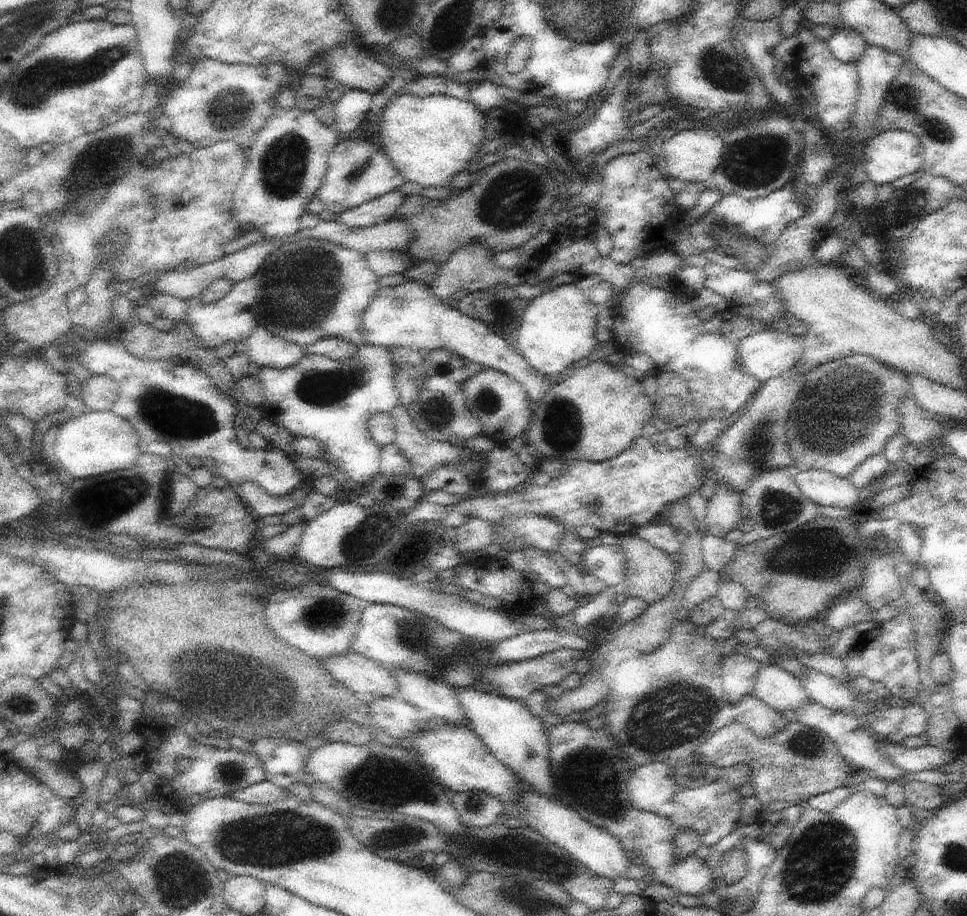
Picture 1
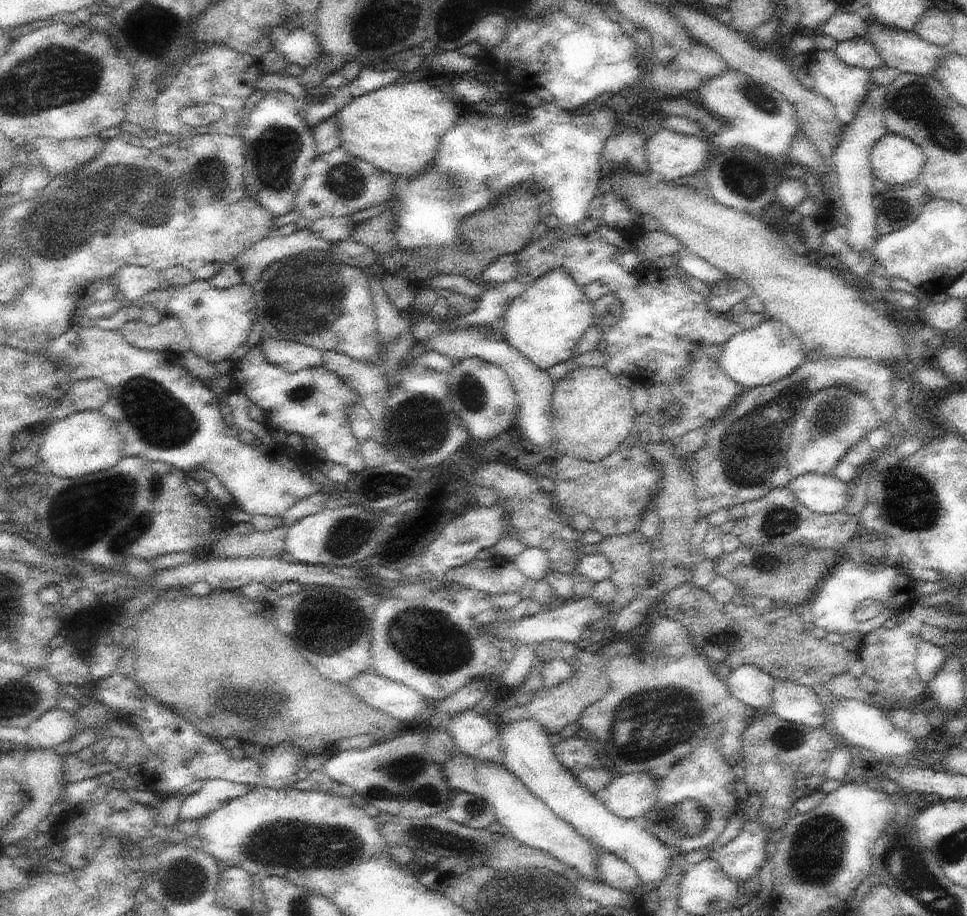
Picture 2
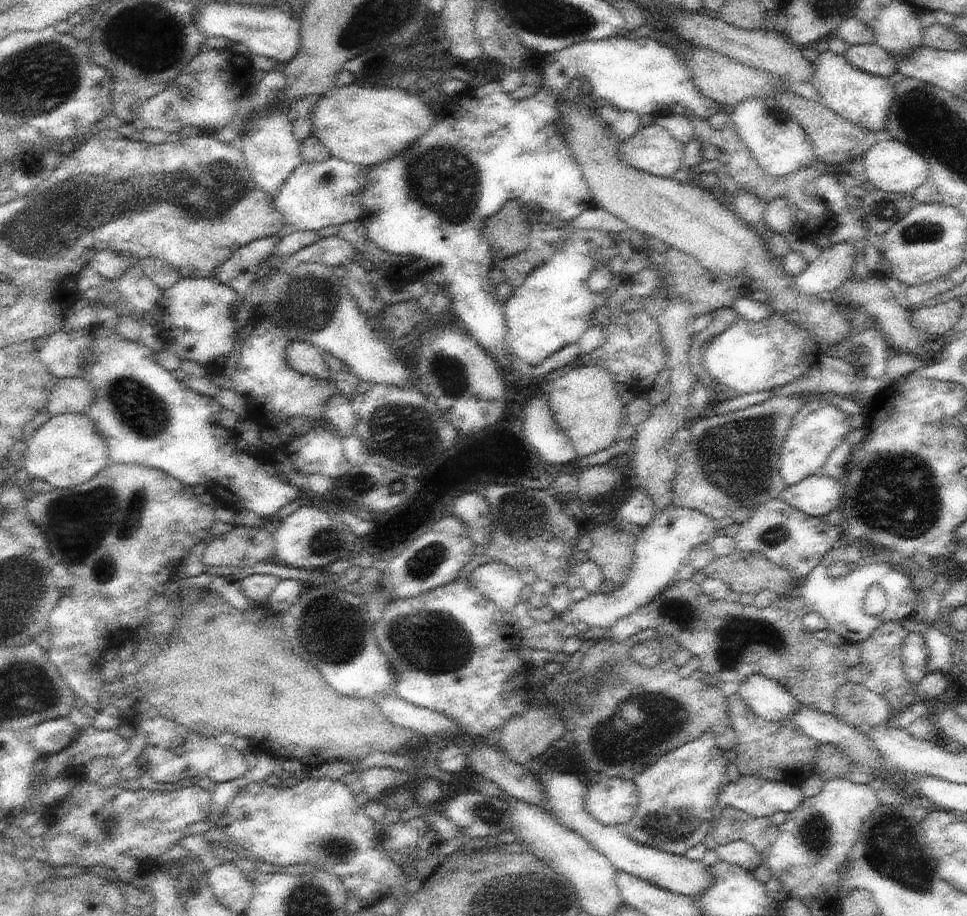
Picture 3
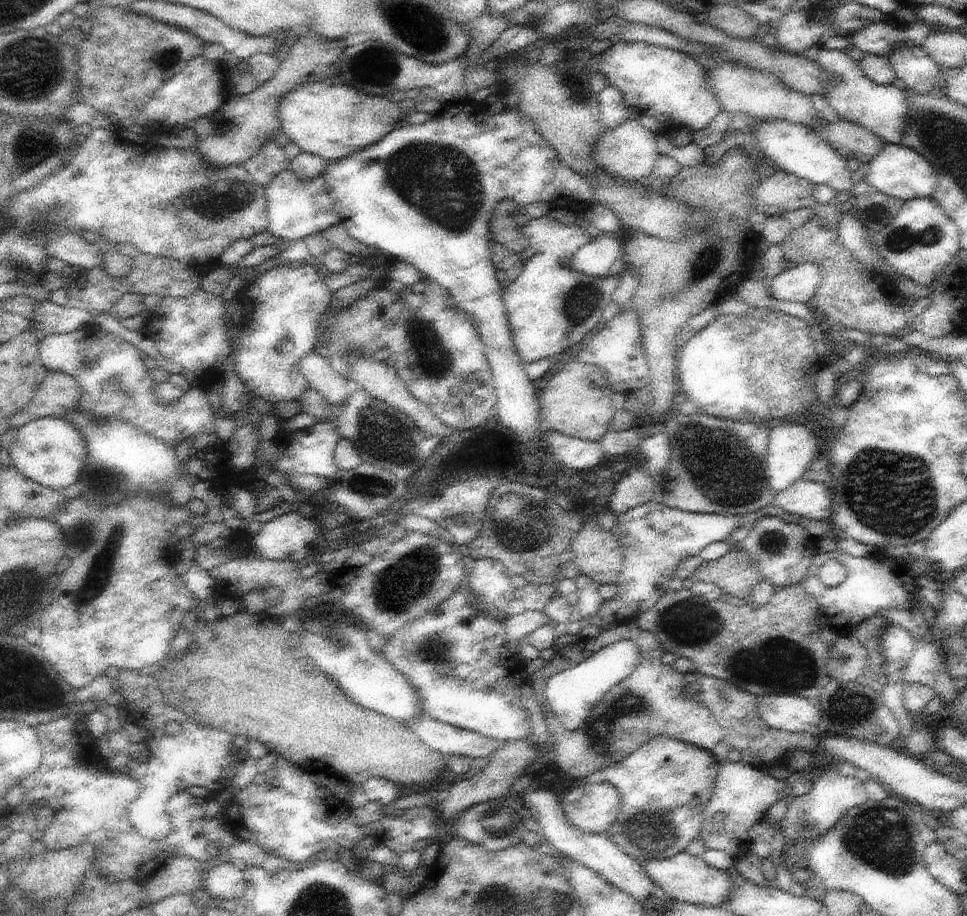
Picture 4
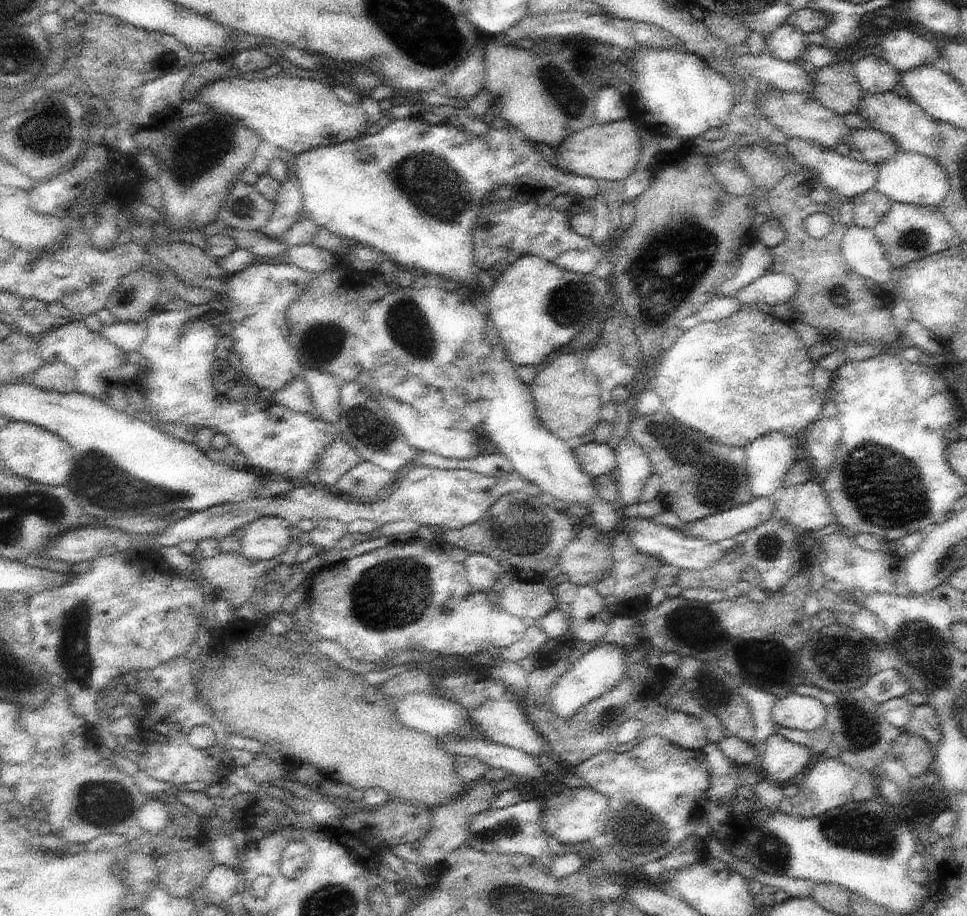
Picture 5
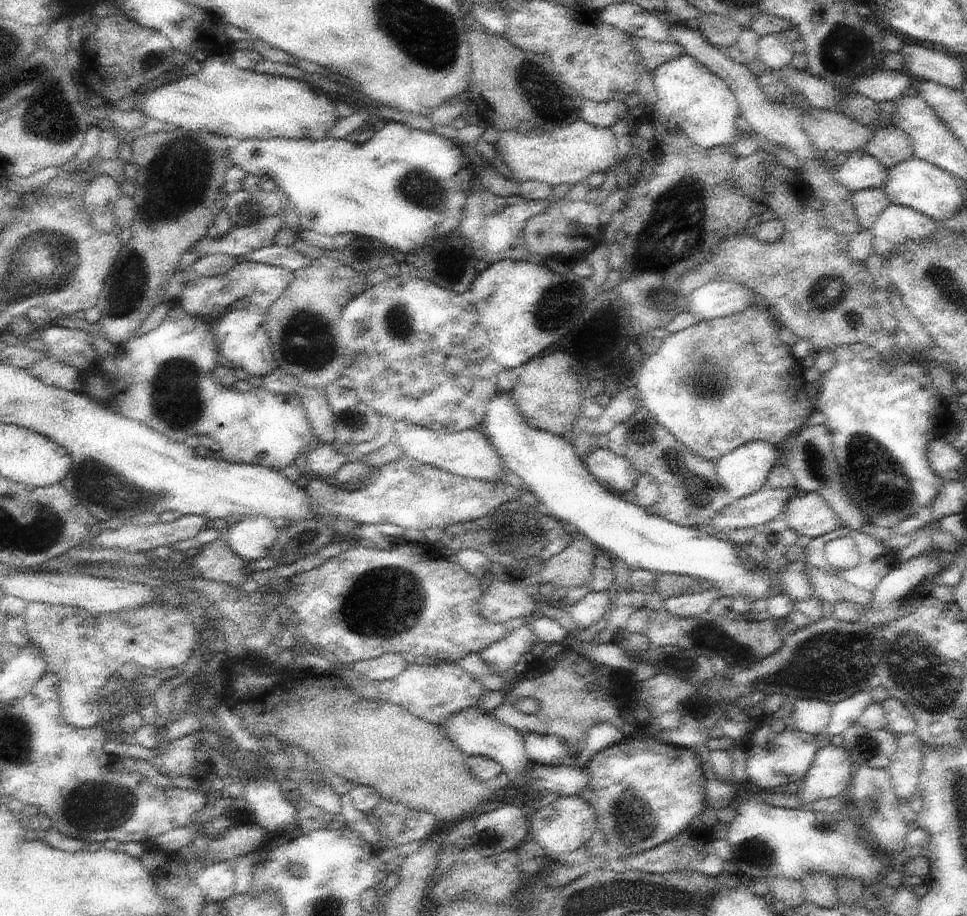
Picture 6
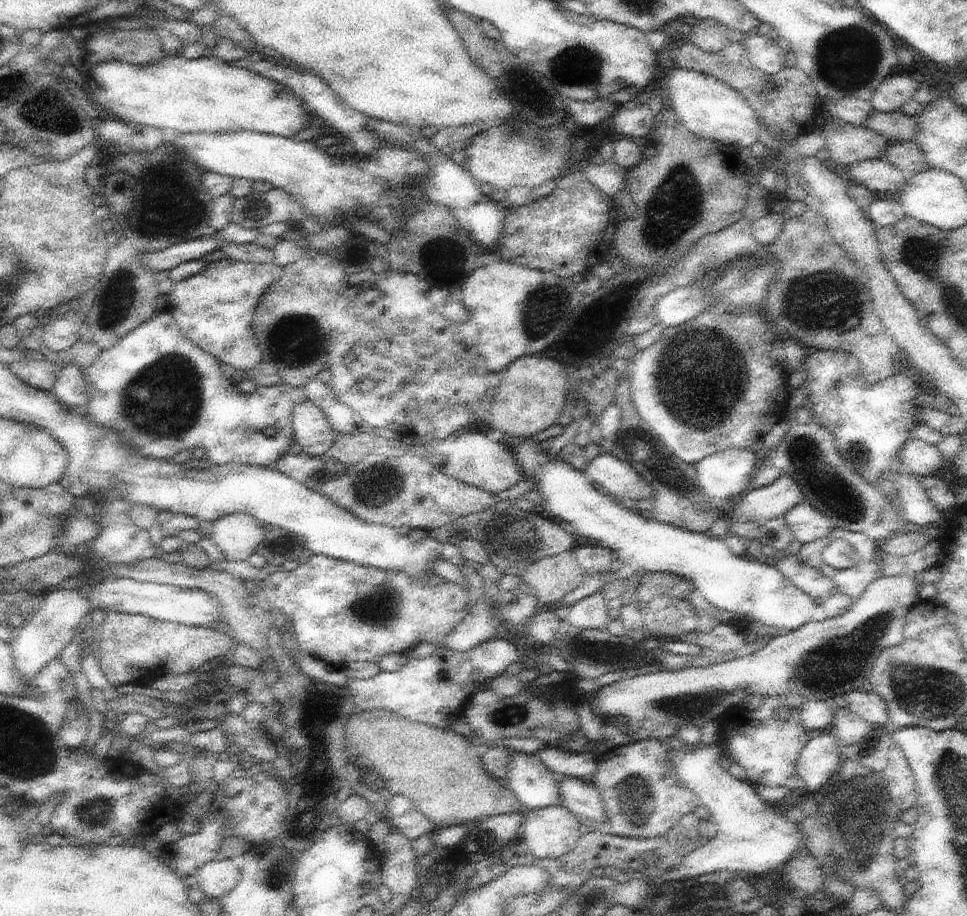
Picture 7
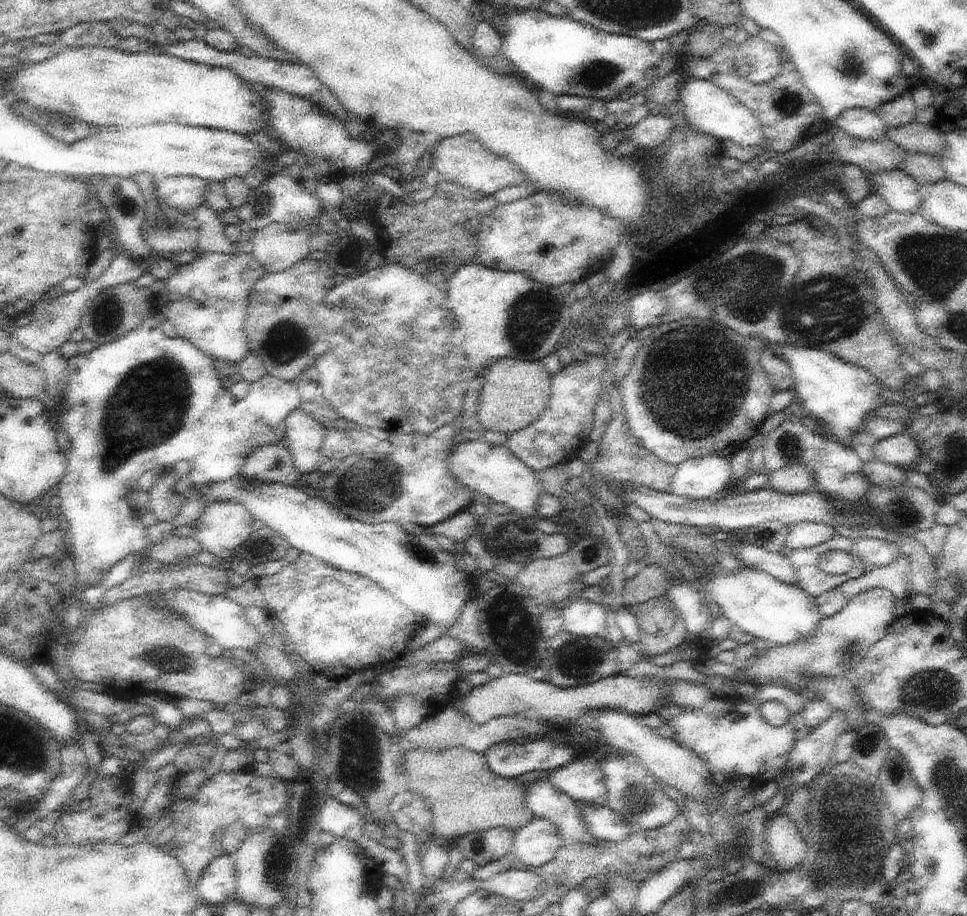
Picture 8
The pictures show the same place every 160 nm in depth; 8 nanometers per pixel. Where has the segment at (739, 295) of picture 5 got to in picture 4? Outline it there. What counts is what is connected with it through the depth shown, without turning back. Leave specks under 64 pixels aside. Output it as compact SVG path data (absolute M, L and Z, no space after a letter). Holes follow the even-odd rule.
M804 263L786 267L771 282L773 295L780 300L809 304L815 297L822 279L823 274L818 265Z

